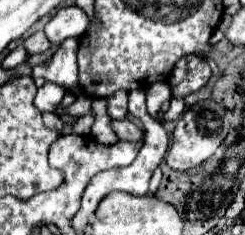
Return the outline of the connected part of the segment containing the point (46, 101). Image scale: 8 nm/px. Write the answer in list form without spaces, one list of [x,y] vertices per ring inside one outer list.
[[[45,83],[41,89],[37,89],[37,97],[35,97],[35,107],[39,109],[39,111],[53,111],[59,103],[61,103],[61,99],[63,99],[63,95],[67,93],[67,89],[63,87],[63,85],[57,85],[57,83]]]

